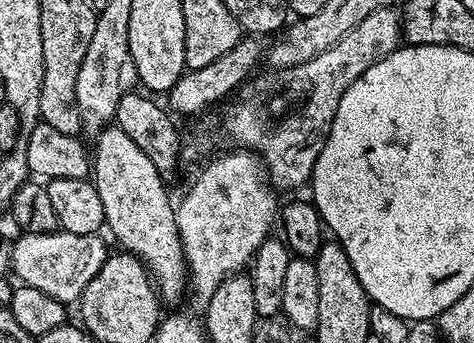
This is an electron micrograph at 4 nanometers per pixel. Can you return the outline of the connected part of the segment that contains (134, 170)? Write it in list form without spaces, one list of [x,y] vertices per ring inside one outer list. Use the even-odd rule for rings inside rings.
[[[117,126],[100,132],[93,140],[93,183],[105,210],[106,231],[115,235],[120,249],[132,252],[151,273],[160,301],[175,304],[188,291],[187,263],[175,217],[176,205],[167,197],[165,177],[149,162],[145,150]]]

